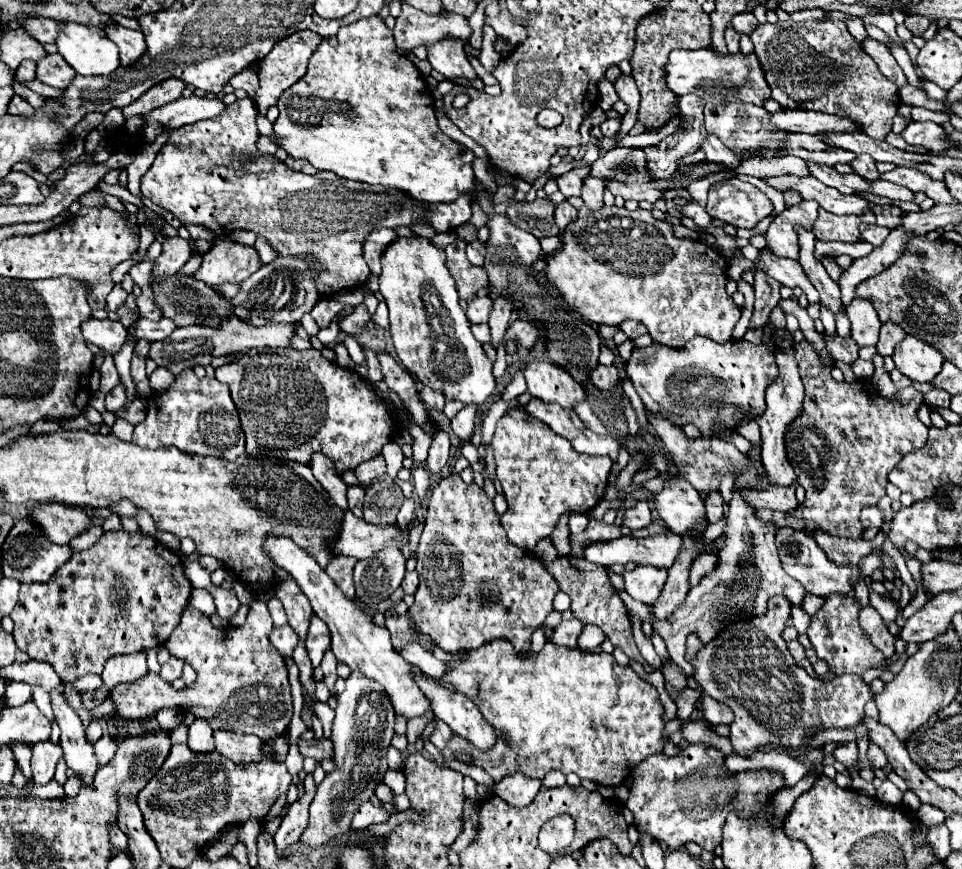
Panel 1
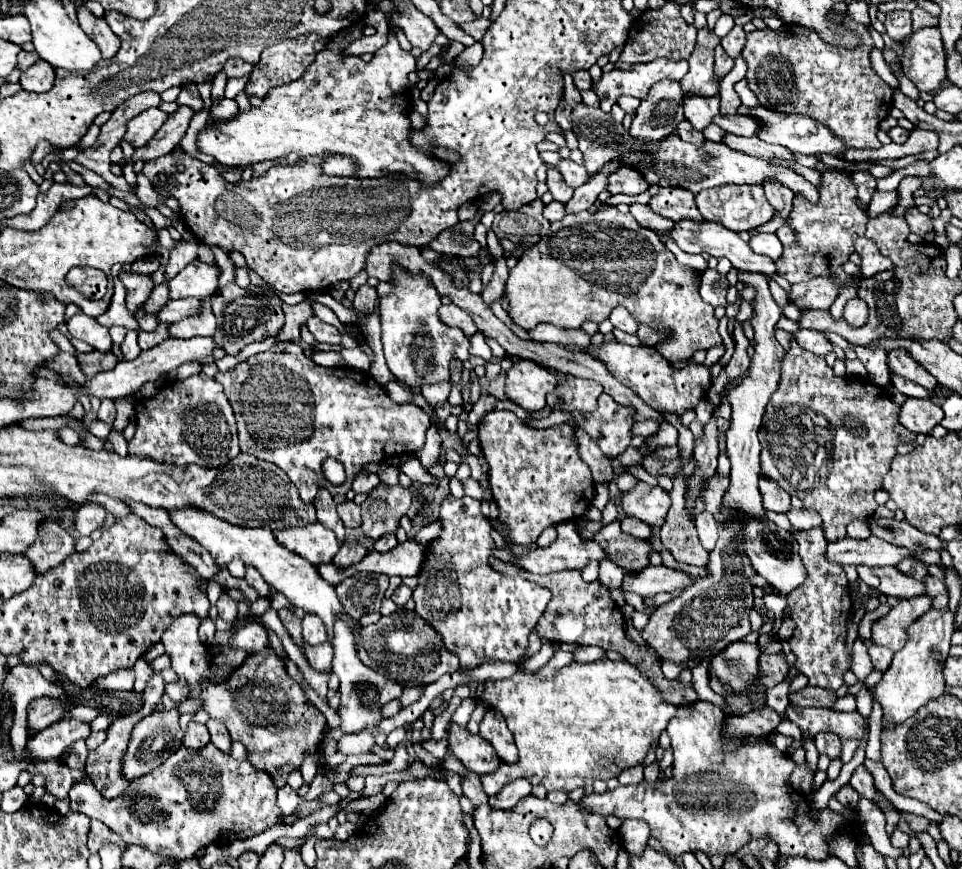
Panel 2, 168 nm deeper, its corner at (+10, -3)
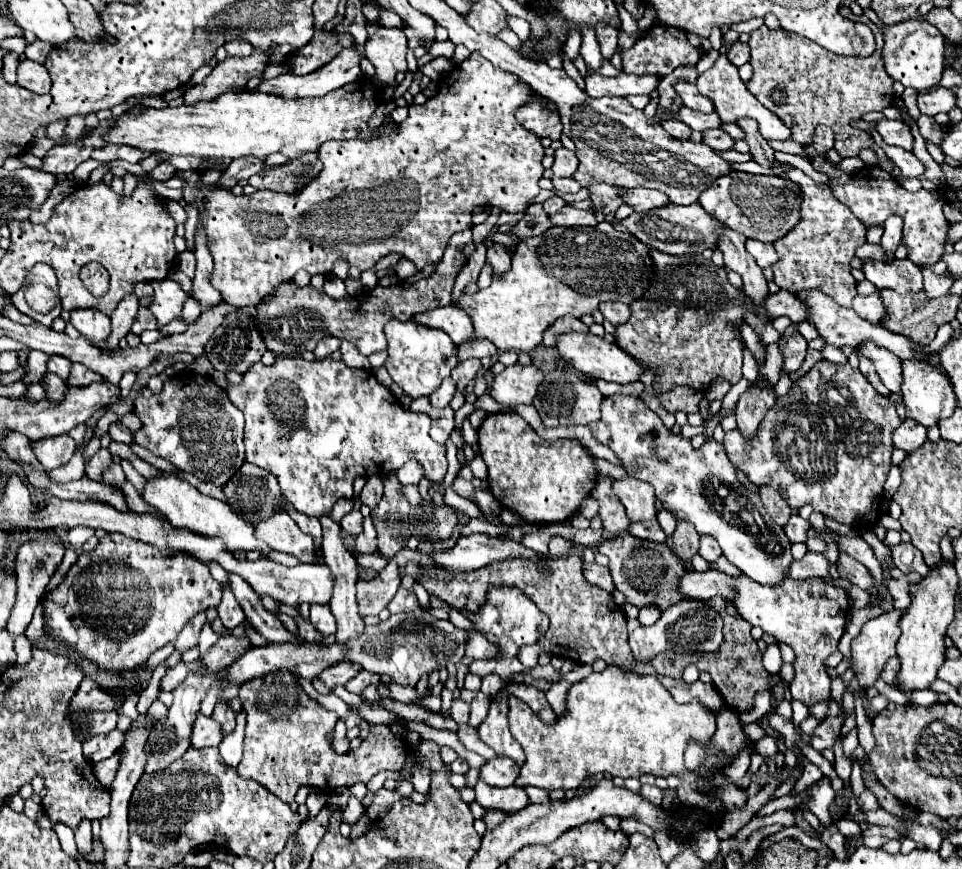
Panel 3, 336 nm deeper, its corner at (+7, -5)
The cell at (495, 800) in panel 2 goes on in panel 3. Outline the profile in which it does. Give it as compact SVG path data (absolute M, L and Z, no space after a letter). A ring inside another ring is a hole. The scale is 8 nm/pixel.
M479 780L477 786L475 786L475 794L477 794L475 800L483 808L497 808L497 810L507 810L507 812L519 812L521 808L525 808L529 804L525 788L519 788L519 786L497 788L497 786L489 786L489 784Z

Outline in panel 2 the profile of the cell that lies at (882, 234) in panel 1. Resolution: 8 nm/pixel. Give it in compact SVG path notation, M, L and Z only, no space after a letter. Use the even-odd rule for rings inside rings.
M858 238L858 240L856 240L856 252L858 252L860 258L862 258L860 268L862 268L862 276L864 276L864 278L870 278L870 276L874 276L874 274L878 274L878 272L884 272L884 270L894 268L892 260L884 258L884 256L878 252L878 248L876 248L876 244L874 244L872 240Z

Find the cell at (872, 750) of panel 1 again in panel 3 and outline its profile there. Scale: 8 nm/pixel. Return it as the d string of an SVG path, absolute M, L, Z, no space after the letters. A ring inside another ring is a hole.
M863 790L863 792L859 794L857 802L859 802L859 806L861 806L865 812L879 808L879 802L877 802L877 798L875 798L875 794L873 794L871 790Z

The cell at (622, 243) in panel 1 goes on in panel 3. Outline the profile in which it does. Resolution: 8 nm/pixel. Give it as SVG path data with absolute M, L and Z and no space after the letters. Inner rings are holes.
M603 220L597 226L551 226L545 234L535 238L525 238L517 244L515 254L511 258L511 270L505 274L503 280L493 276L489 288L479 290L475 296L463 294L457 302L471 320L475 334L473 338L487 338L491 340L501 352L517 350L517 352L531 352L539 342L543 332L553 324L553 320L561 316L575 316L583 318L585 314L593 314L601 302L623 302L633 304L633 300L641 298L655 276L655 264L651 260L651 246L643 244L629 232L617 230L611 222Z

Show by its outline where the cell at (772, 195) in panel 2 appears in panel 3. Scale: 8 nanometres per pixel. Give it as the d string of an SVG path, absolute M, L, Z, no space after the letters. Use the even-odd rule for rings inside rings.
M741 120L737 122L745 134L747 134L747 144L751 148L751 156L753 160L763 166L763 168L769 168L769 164L775 164L775 156L773 156L773 148L761 138L761 134L757 134L757 122L753 120Z

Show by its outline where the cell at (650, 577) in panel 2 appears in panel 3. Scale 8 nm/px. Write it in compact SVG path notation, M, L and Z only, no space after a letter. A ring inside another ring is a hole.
M687 570L681 576L677 590L685 598L711 600L713 596L721 596L733 600L737 612L747 622L751 622L753 626L761 626L763 632L773 634L773 638L777 638L779 642L787 642L795 650L795 678L791 680L793 698L805 702L807 706L813 706L815 702L827 700L831 696L831 678L827 674L825 660L837 650L839 638L845 632L849 596L843 588L825 582L825 578L785 578L785 582L777 586L763 586L747 576L731 578L719 570ZM733 588L739 592L737 596L733 596Z

